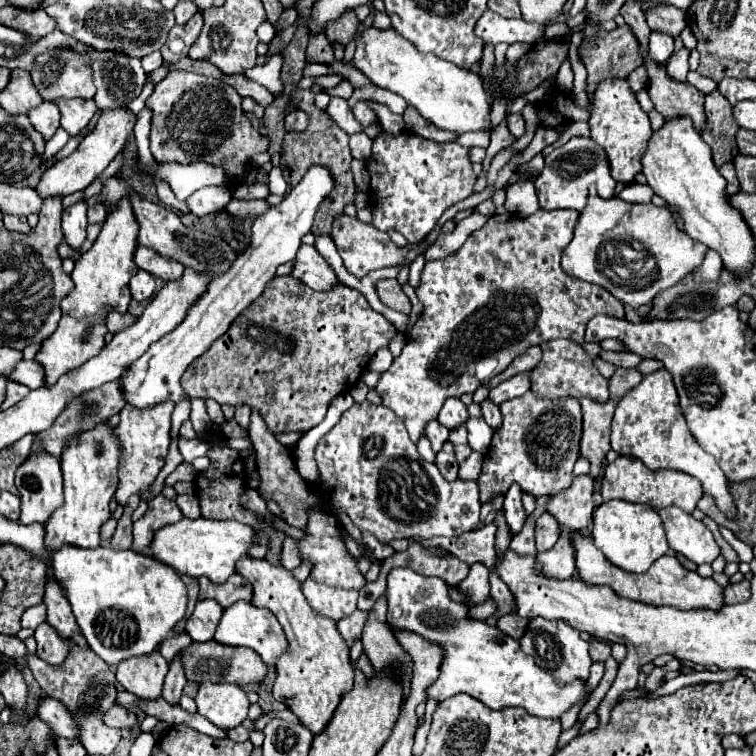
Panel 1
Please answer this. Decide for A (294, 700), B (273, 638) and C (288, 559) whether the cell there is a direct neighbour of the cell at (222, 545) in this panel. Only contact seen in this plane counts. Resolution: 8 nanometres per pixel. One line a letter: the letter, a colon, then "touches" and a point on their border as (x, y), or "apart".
A: touches (238, 562)
B: apart
C: apart

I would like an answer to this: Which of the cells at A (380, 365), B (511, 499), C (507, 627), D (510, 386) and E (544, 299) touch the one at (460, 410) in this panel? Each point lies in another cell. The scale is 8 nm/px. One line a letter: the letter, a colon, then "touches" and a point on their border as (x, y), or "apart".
A: apart
B: apart
C: apart
D: apart
E: touches (443, 404)

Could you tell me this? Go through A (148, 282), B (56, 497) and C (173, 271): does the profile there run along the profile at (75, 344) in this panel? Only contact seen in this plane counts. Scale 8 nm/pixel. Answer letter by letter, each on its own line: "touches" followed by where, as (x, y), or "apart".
A: touches (128, 283)
B: apart
C: touches (134, 257)

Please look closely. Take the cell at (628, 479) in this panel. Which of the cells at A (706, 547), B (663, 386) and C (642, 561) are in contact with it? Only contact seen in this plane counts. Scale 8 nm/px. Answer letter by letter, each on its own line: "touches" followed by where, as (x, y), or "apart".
A: touches (677, 507)
B: touches (666, 468)
C: touches (632, 502)

